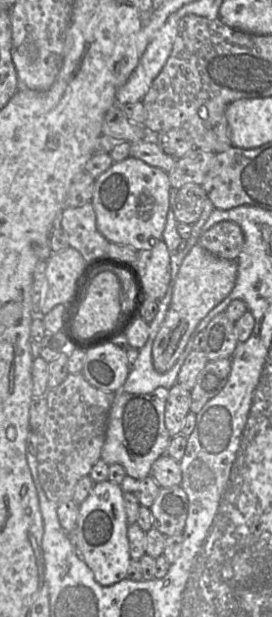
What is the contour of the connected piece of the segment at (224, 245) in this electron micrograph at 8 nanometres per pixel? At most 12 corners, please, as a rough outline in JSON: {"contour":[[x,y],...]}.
{"contour":[[221,221],[197,244],[220,258],[237,261],[244,232]]}

